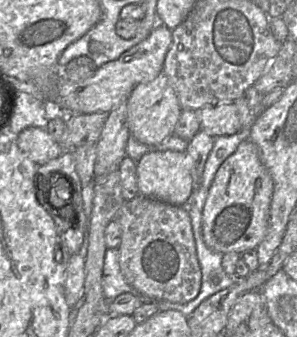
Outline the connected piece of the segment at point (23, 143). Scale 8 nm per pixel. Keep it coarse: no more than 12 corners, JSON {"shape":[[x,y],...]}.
{"shape":[[47,128],[17,136],[25,157],[42,165],[62,154]]}

